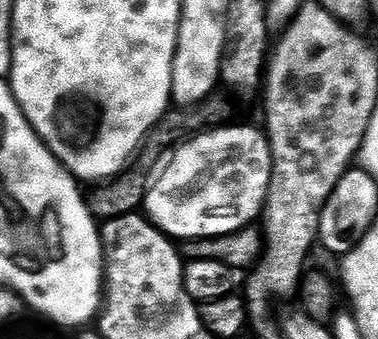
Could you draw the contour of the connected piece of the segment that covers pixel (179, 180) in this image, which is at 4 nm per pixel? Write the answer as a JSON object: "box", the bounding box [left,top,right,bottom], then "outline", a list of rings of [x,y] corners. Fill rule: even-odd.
{"box":[143,127,273,242],"outline":[[[241,127],[215,128],[184,141],[172,153],[173,161],[166,166],[165,173],[163,168],[160,175],[152,181],[145,193],[143,208],[149,219],[165,231],[166,236],[177,242],[222,236],[250,227],[256,221],[253,219],[262,215],[273,182],[273,147],[268,135],[260,127]]]}

